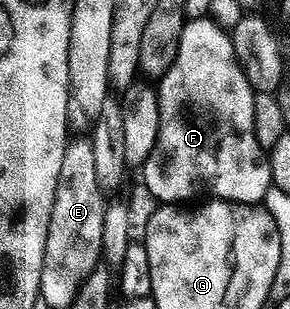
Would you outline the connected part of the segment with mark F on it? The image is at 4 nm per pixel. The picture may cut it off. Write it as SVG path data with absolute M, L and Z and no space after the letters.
M203 18L201 20L187 20L184 30L180 34L180 50L176 50L176 62L157 81L158 105L160 106L160 130L158 131L158 141L148 154L148 158L140 166L142 180L146 183L146 188L152 195L166 206L174 206L177 200L190 200L193 196L198 198L213 198L216 200L229 200L231 204L256 204L261 205L266 199L266 195L272 187L270 177L270 162L267 149L262 148L256 134L254 133L254 97L256 95L254 85L244 78L244 70L238 64L238 59L234 53L234 47L230 41L230 32L221 28L215 20Z

